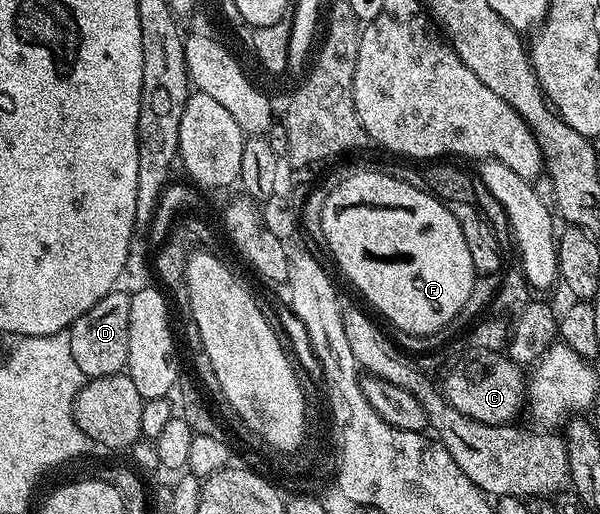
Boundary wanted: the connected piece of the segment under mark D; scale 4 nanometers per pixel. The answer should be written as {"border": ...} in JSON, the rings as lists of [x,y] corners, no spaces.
{"border":[[[122,289],[109,291],[88,313],[68,328],[72,341],[72,358],[87,380],[120,375],[126,370],[128,361],[128,312],[131,311],[130,295]]]}

